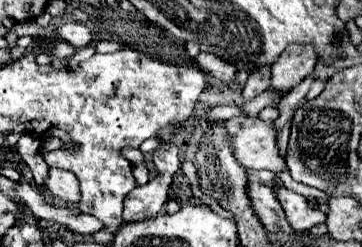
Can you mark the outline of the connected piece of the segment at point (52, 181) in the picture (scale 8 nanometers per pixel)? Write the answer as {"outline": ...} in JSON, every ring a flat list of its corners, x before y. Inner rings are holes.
{"outline":[[50,169,50,177,46,179,46,187,54,197,64,201,68,207,76,207,80,201,78,179,68,171]]}

